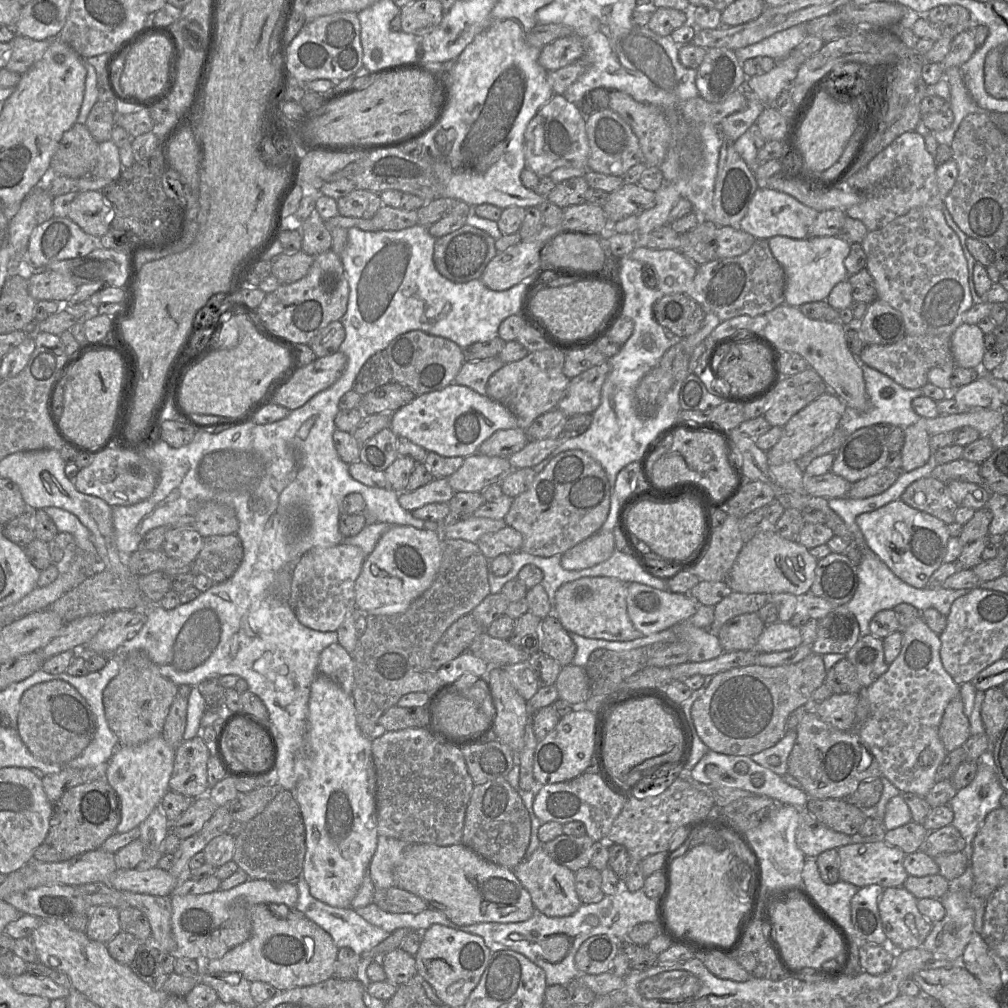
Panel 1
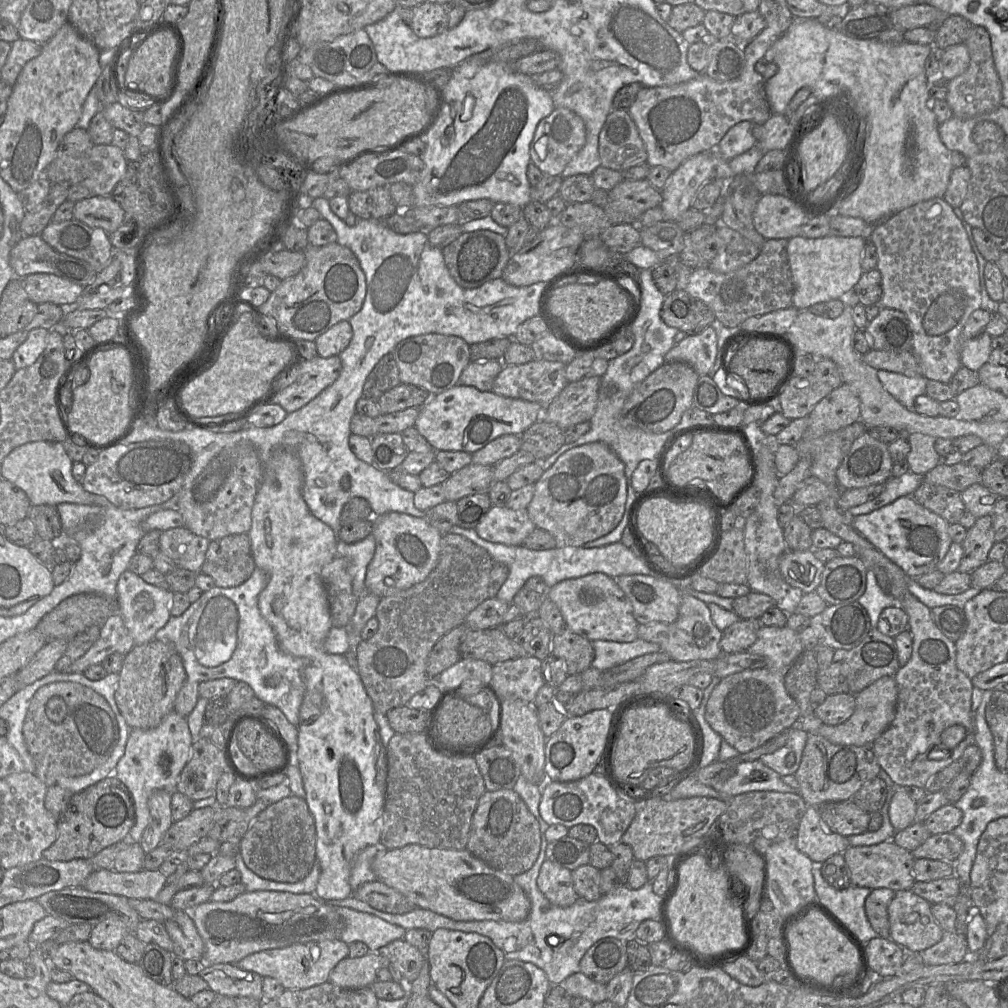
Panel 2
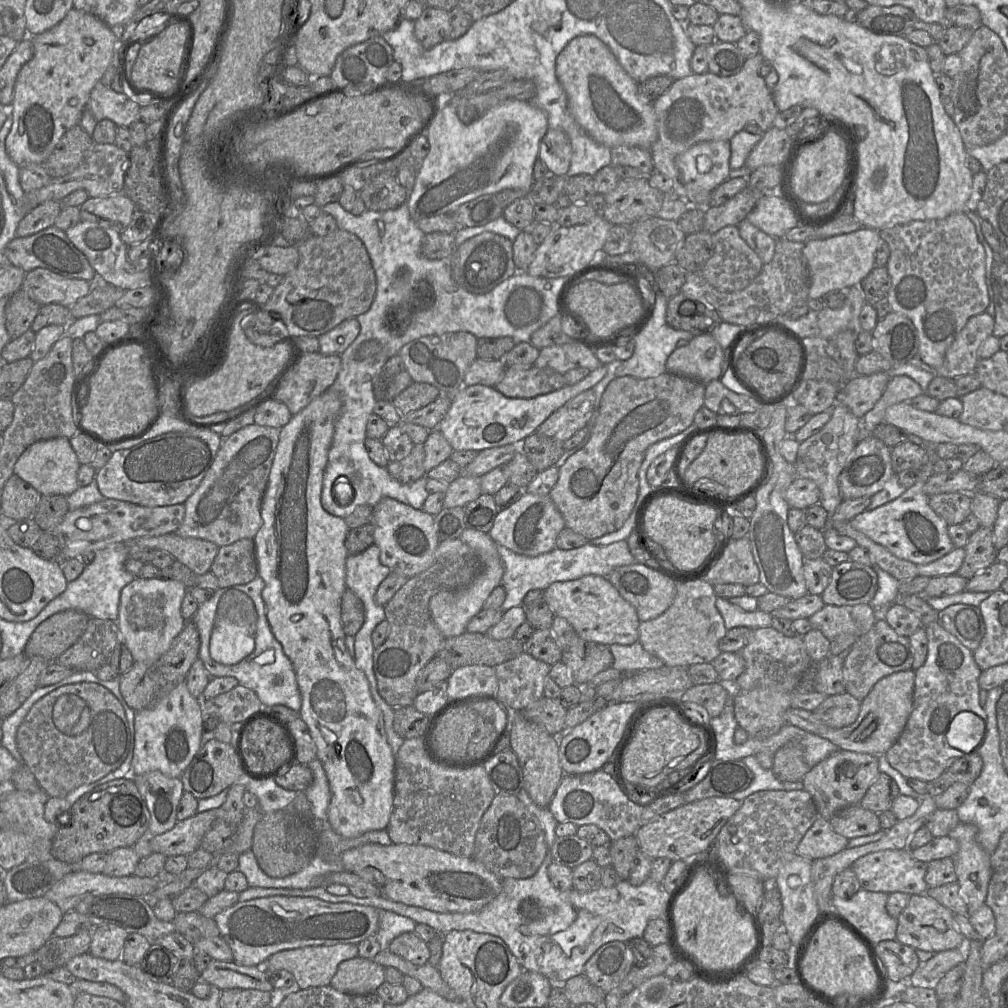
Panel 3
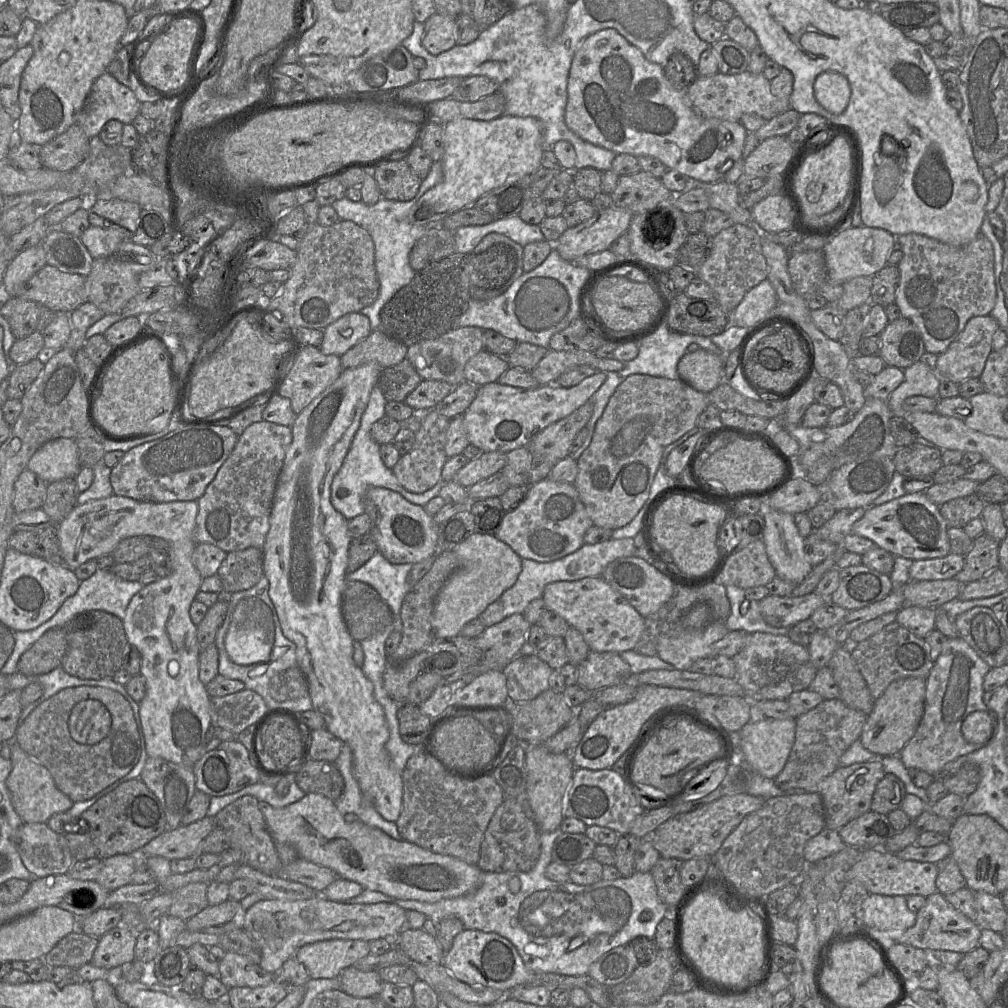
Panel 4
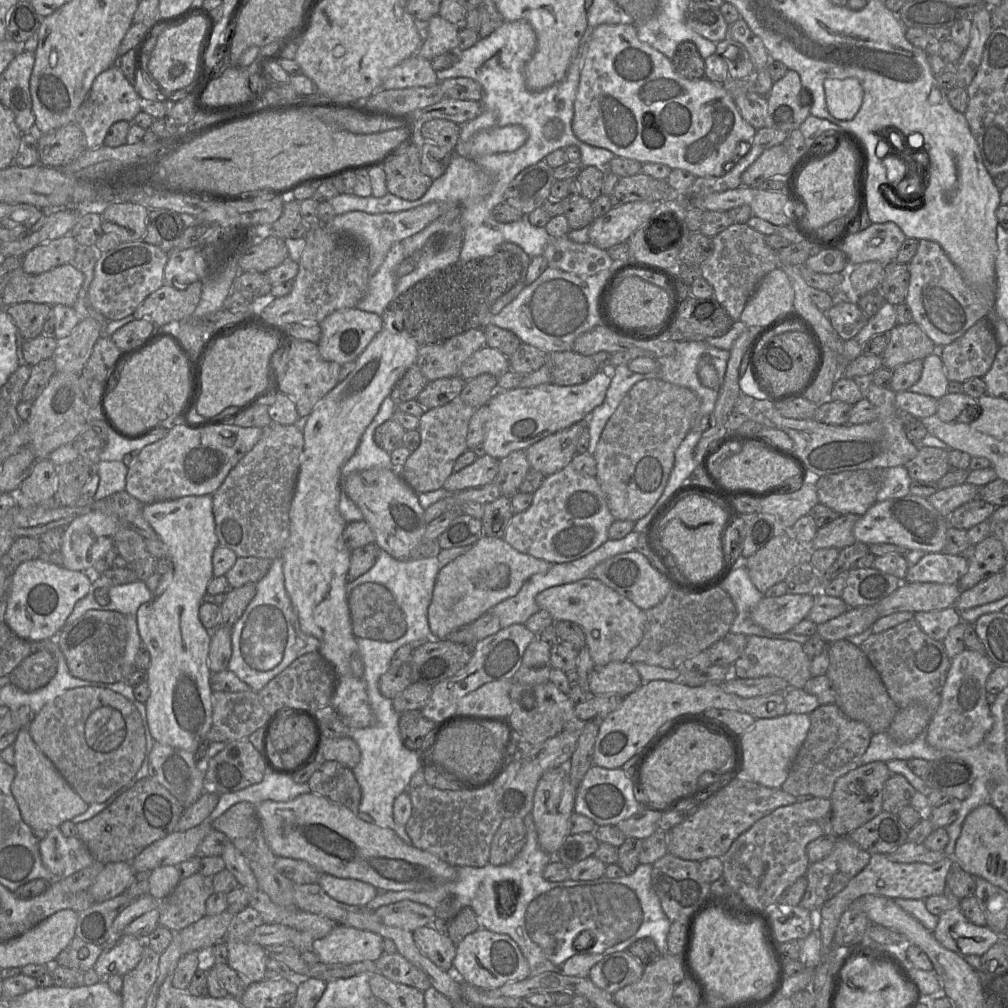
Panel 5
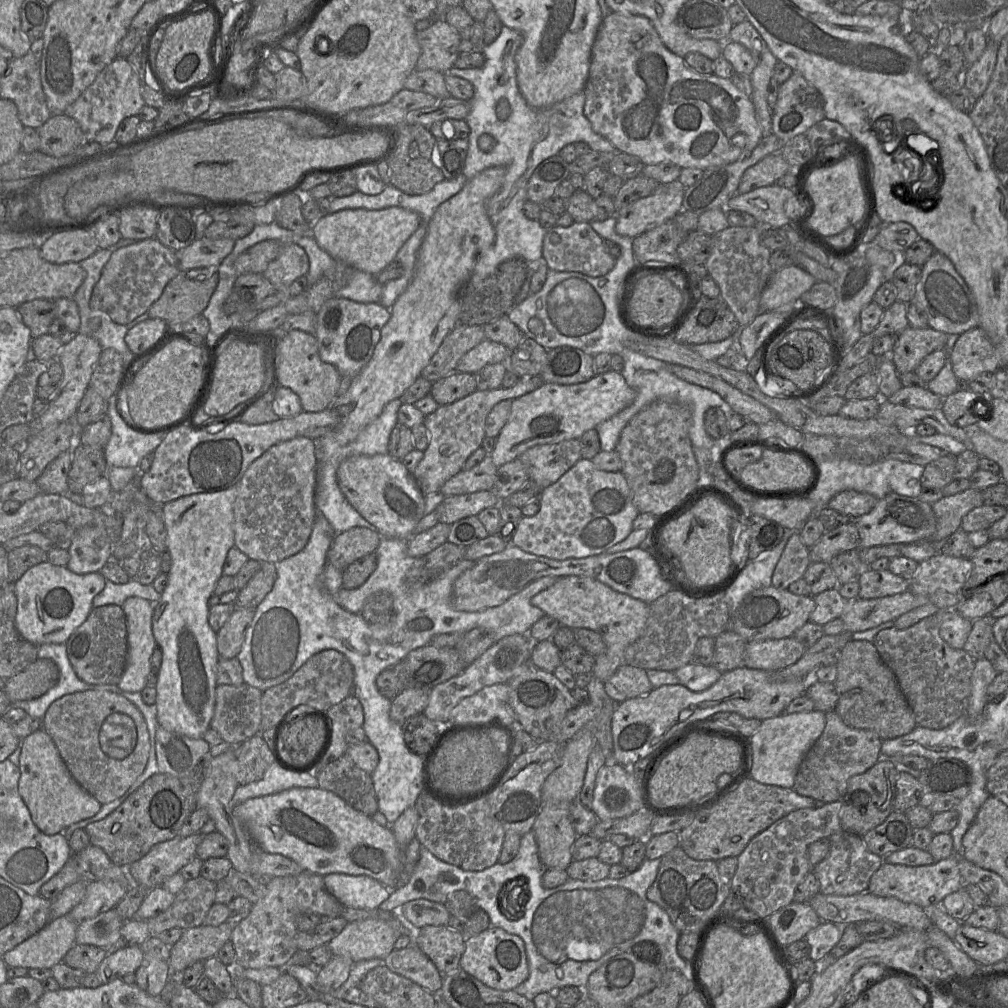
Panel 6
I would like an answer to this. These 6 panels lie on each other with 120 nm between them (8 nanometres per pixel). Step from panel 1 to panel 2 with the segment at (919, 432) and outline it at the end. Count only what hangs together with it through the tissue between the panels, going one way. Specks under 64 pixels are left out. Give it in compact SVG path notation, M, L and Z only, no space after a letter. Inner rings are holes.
M921 433L908 436L911 449L906 457L912 473L925 476L938 465L940 455L935 450L935 438Z

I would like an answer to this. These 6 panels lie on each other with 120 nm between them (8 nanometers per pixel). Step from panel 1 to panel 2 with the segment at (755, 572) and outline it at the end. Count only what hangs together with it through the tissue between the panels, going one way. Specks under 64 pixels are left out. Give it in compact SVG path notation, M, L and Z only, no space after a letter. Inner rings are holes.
M788 550L779 560L783 579L804 594L815 592L821 582L825 563L818 560L814 550Z

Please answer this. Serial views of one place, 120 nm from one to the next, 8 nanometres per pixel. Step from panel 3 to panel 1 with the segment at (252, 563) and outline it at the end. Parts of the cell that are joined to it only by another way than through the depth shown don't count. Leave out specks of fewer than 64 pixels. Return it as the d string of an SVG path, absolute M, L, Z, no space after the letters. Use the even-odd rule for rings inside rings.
M236 533L209 536L204 539L192 572L209 577L214 584L222 583L235 574L243 557L243 544Z

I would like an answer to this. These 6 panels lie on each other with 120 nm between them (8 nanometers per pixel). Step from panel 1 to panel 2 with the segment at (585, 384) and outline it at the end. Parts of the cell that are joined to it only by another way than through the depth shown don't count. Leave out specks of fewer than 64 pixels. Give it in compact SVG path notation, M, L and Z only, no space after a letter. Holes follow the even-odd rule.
M585 376L569 382L559 395L543 410L541 419L562 430L590 421L598 401L600 377Z

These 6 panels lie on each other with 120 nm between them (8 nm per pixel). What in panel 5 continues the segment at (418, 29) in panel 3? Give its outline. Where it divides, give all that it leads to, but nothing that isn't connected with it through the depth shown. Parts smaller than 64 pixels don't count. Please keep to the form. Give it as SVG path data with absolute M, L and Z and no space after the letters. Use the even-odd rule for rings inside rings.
M435 15L429 19L428 36L422 42L418 54L431 61L433 58L458 51L458 29L455 25Z

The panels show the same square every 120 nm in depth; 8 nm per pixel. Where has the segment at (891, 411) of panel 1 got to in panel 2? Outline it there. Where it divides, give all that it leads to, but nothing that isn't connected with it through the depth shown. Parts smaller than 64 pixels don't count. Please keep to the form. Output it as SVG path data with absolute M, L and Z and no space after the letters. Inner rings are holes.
M877 370L877 376L887 392L910 411L915 411L915 398L926 394L928 379L922 375L907 377L899 373Z

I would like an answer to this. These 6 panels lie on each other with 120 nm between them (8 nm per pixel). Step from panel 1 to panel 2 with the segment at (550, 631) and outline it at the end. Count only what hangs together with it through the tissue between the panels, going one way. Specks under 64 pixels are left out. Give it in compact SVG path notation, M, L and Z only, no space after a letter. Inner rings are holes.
M565 628L553 634L551 656L563 661L568 675L580 675L591 667L595 652L590 640Z

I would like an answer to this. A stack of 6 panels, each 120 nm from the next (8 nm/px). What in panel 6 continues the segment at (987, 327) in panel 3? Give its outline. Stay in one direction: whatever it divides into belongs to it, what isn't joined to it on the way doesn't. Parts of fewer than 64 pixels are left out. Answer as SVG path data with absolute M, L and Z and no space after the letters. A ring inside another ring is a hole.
M979 326L962 333L949 350L948 359L959 381L969 382L980 374L999 369L998 354Z

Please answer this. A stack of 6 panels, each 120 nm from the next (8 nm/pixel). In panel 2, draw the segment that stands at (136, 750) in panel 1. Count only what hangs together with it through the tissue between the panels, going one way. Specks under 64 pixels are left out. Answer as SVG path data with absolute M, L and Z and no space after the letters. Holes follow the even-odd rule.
M172 710L159 725L151 729L130 729L125 752L119 759L114 775L131 793L135 822L129 831L131 842L140 843L144 829L149 822L148 800L155 791L176 791L178 777L190 758L193 739L187 718Z

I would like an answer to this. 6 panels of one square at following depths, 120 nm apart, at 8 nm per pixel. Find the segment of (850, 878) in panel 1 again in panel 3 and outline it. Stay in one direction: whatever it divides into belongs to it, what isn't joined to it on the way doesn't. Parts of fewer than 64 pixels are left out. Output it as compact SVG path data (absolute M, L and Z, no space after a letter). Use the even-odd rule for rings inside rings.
M884 850L866 854L851 866L861 889L873 892L901 892L909 895L925 894L929 888L925 875L927 863L914 859L910 850Z

